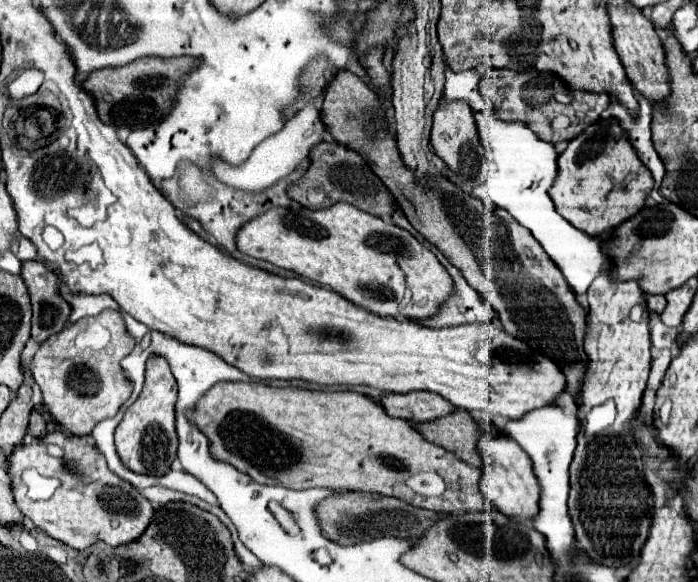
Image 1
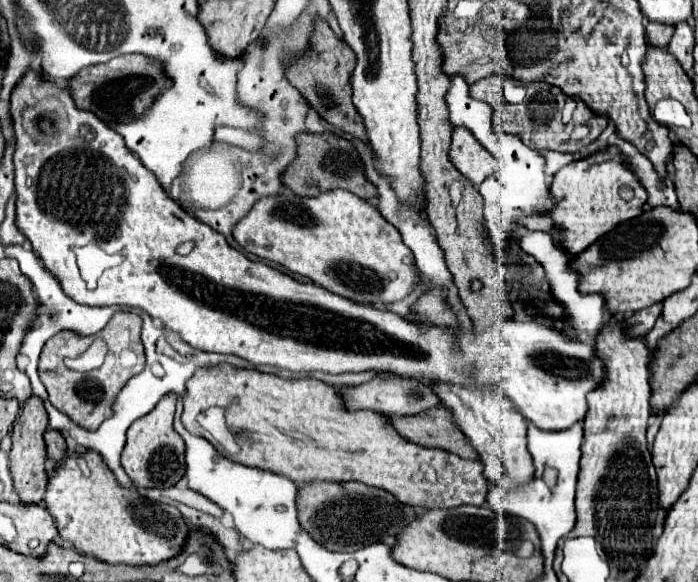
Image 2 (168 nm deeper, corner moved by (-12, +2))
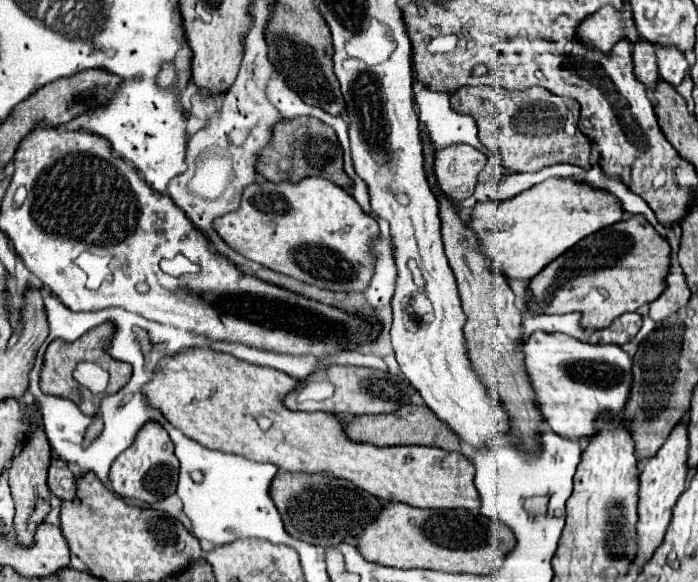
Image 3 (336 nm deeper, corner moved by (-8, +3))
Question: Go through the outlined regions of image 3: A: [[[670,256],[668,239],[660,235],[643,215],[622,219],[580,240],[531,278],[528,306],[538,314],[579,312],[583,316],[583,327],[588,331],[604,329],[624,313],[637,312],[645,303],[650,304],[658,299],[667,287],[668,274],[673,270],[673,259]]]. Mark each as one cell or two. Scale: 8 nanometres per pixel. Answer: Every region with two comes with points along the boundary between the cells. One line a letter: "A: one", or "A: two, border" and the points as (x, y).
A: one

